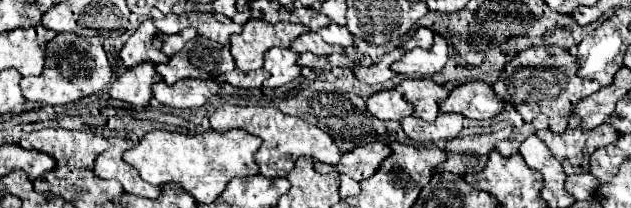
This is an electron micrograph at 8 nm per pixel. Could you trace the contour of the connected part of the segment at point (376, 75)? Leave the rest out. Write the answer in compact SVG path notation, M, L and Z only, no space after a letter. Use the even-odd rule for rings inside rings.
M396 48L391 53L383 55L381 60L377 60L373 66L369 66L369 68L355 66L353 72L355 72L359 82L365 82L365 84L383 84L383 82L387 82L387 80L391 80L395 76L395 72L391 70L391 64L402 57L403 50Z

